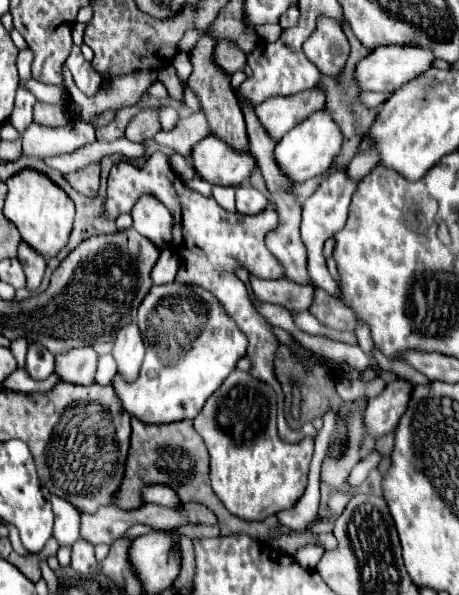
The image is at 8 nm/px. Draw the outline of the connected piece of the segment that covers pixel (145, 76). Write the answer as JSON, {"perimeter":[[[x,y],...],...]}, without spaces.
{"perimeter":[[[65,64],[62,66],[65,86],[73,102],[77,102],[83,110],[81,118],[89,122],[93,116],[103,110],[121,110],[125,106],[133,106],[147,92],[147,88],[157,80],[157,72],[139,72],[129,76],[111,78],[109,90],[99,90],[93,98],[85,96],[74,83],[73,77]]]}

